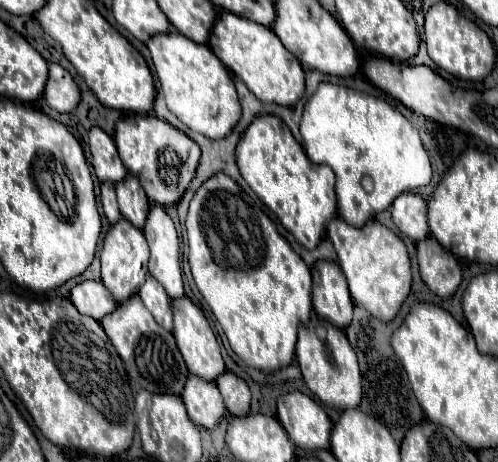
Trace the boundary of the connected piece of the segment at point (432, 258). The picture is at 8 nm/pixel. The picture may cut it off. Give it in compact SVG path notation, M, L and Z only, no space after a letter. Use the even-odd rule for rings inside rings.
M435 238L417 242L419 270L423 282L441 298L451 298L461 284L461 268L457 258L447 252Z

